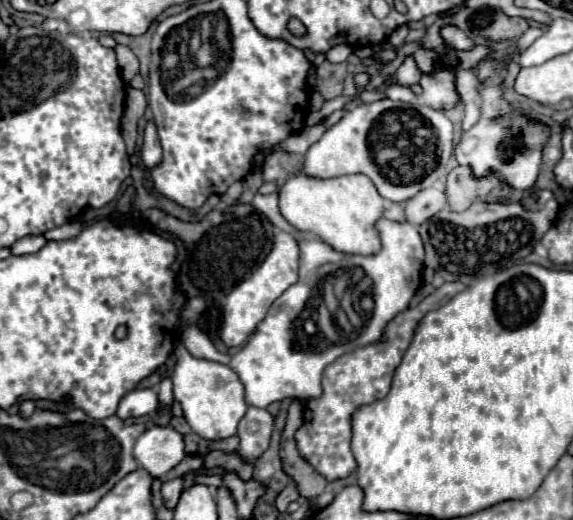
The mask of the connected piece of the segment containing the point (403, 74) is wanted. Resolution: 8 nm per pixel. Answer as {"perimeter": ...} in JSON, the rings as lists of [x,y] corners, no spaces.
{"perimeter":[[[407,56],[407,58],[405,58],[405,62],[403,62],[403,66],[401,66],[401,68],[399,68],[391,78],[389,78],[389,84],[413,86],[413,84],[417,84],[417,82],[419,82],[419,78],[421,78],[421,72],[417,70],[413,56]]]}

